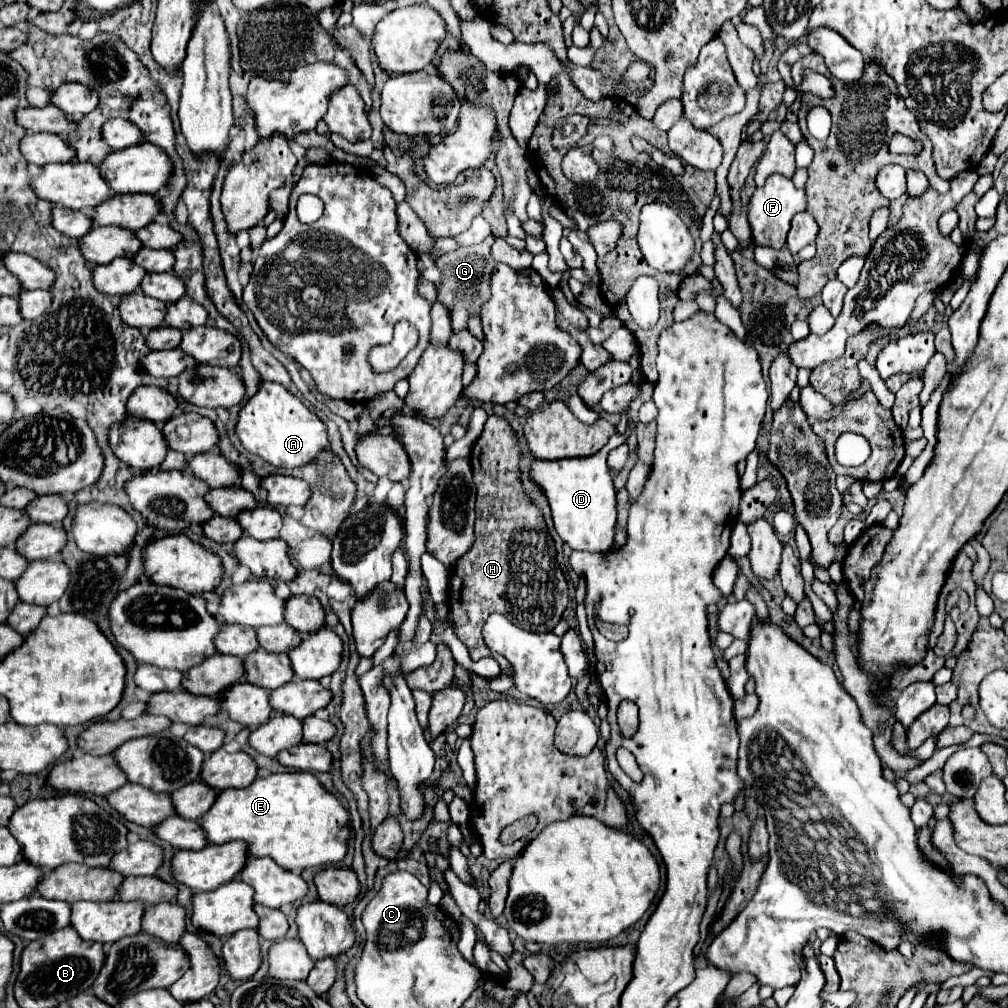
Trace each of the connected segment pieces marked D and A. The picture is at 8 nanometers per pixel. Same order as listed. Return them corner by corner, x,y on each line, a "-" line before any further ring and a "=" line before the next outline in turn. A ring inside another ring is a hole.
630,430
625,435
615,433
599,453
591,457
577,457
577,459
559,459
559,461
545,461
537,459
531,465
531,477
537,485
545,491
553,523
563,539
571,549
581,551
601,551
605,553
615,537
615,521
617,521
617,491
613,487
613,475
607,467
607,453
627,442
=
265,381
241,409
237,435
247,451
259,455
277,469
297,469
309,465
329,445
325,423
307,409
297,395
289,393
283,385
269,381

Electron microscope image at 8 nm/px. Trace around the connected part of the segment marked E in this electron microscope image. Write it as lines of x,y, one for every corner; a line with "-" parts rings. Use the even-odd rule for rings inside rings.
305,771
255,779
247,789
223,789
207,815
203,815
201,825
209,843
221,845
241,839
249,845
253,857
271,857
289,871
341,863
351,835
349,811
313,773

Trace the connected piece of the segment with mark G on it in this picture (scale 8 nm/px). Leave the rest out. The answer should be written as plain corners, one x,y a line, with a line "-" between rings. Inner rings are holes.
489,235
483,243
471,245
471,247
461,247
437,263
437,267
443,271
443,287
437,291
437,299
443,305
447,305
451,311
453,333
467,329
467,317
473,313
479,315
479,307
483,305
483,301
489,295
489,277
495,267
493,259
491,259
493,241
495,241
495,237

